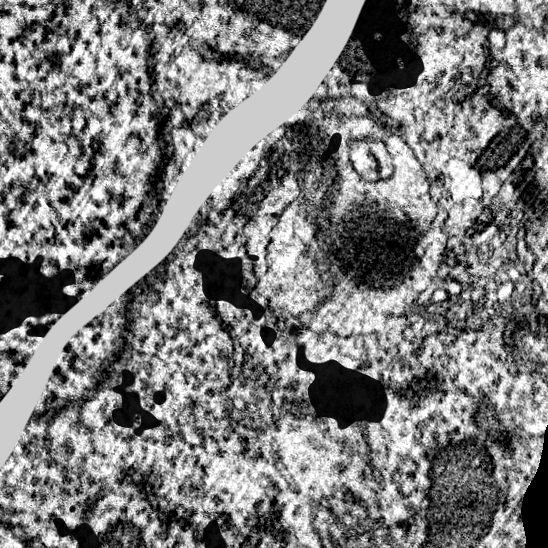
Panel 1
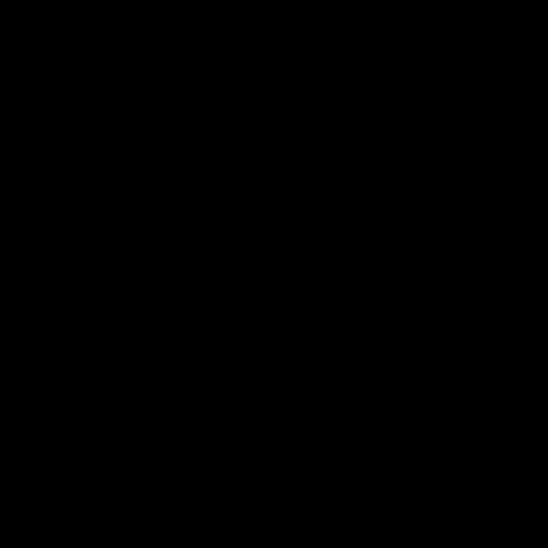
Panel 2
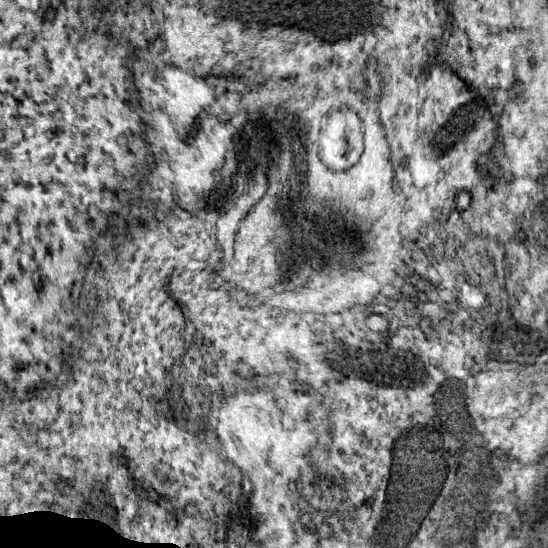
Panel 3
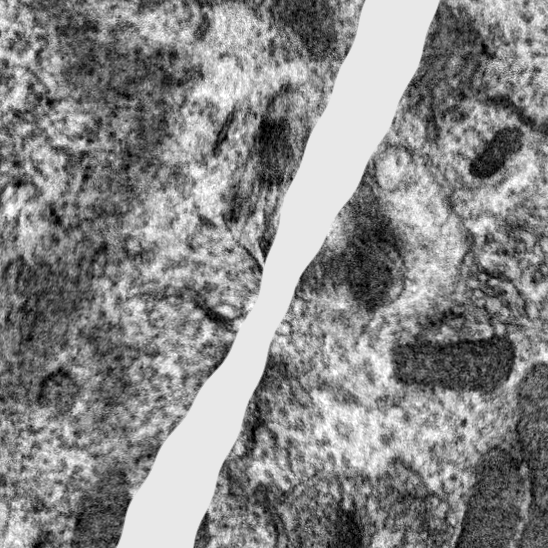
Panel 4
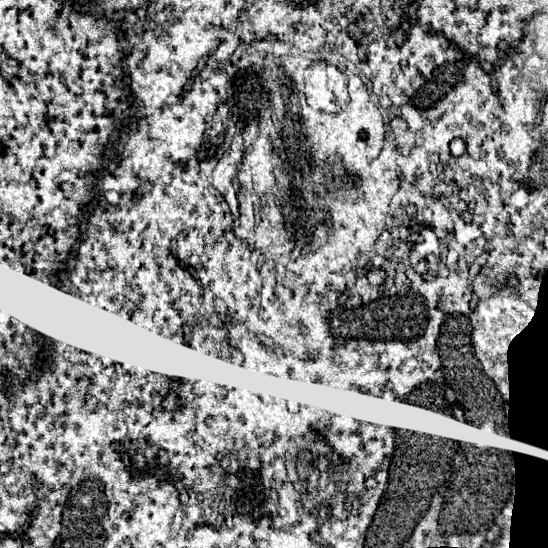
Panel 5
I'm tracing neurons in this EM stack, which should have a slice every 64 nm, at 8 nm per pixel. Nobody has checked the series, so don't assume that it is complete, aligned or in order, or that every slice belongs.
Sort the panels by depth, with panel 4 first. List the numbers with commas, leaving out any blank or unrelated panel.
4, 5, 3, 1

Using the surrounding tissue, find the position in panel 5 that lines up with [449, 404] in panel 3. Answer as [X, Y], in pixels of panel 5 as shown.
[455, 347]

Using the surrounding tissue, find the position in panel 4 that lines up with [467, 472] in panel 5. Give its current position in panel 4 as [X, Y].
[540, 521]

